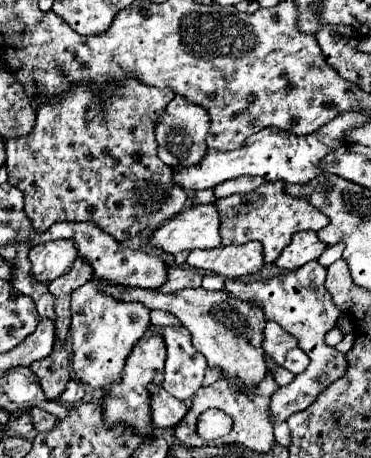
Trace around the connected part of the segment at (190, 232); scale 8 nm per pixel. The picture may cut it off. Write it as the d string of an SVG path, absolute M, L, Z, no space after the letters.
M212 202L184 210L168 224L158 228L148 240L148 246L162 248L164 252L170 254L182 250L196 250L196 248L200 250L220 248L222 236L220 236L218 206Z

